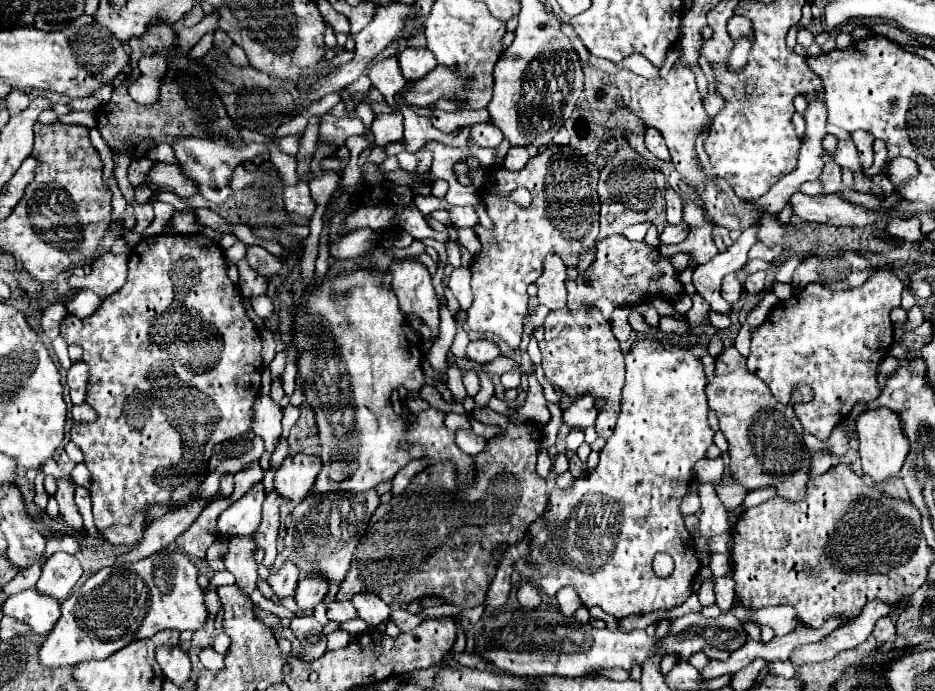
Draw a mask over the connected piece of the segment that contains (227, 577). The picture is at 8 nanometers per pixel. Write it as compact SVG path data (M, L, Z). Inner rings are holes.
M225 570L222 572L216 572L214 576L209 581L209 585L207 587L207 591L217 588L223 585L234 585L235 578L233 574L229 573L229 571Z

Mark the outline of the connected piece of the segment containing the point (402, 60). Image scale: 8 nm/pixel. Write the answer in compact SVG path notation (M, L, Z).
M407 47L405 51L399 53L397 59L399 59L399 69L407 81L417 81L437 67L437 61L427 47L421 47L421 49Z

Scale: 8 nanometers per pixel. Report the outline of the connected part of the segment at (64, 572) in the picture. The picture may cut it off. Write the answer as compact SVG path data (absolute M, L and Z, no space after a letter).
M55 553L43 565L43 573L41 573L35 589L49 597L57 597L57 601L63 601L65 597L69 597L73 585L81 577L81 573L83 571L81 571L81 565L75 555Z

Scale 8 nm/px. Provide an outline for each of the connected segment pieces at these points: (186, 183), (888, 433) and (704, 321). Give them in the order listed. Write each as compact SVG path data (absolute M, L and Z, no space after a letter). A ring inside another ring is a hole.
M157 163L147 175L147 185L151 185L155 191L171 191L181 197L193 197L197 193L197 185L189 181L179 165L167 165L167 163Z
M867 409L857 417L857 437L859 437L859 455L863 463L863 473L871 477L875 485L883 485L893 477L899 477L899 471L905 463L905 457L909 453L909 441L901 433L901 421L897 415L887 409Z
M697 293L693 295L693 307L687 313L687 319L691 328L697 327L697 325L705 325L705 327L711 325L711 321L709 321L709 303L703 297L699 297Z

